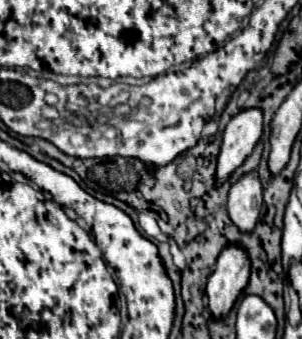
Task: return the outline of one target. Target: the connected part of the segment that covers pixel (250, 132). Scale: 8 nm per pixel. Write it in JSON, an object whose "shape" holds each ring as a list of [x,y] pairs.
{"shape":[[[249,108],[231,118],[223,132],[221,152],[217,156],[215,186],[219,188],[253,152],[263,132],[263,114],[257,108]]]}

